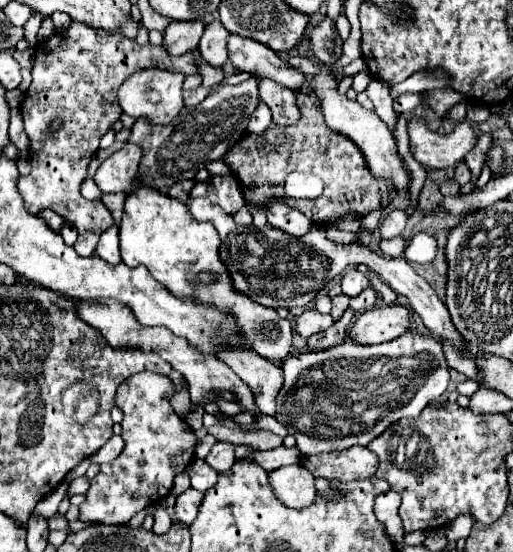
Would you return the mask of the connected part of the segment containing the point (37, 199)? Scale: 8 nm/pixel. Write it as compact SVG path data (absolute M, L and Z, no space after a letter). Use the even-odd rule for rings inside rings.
M73 22L67 30L39 42L33 60L33 82L21 104L25 132L31 140L31 172L19 178L17 188L27 212L39 214L51 208L71 222L79 232L73 248L81 256L91 256L101 232L111 228L115 220L101 200L85 200L79 194L79 186L87 176L87 166L99 148L101 136L121 114L117 102L121 82L135 70L149 66L193 74L197 72L195 58L193 54L169 56L161 46L139 46L135 40L121 36L121 32L97 32L97 28ZM59 118L59 130L51 130L51 124Z

